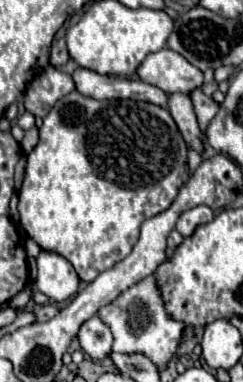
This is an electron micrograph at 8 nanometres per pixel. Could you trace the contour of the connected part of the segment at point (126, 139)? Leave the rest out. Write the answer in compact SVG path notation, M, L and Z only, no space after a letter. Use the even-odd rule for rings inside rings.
M70 92L68 96L60 98L54 108L48 112L48 116L44 118L44 124L40 128L40 142L36 144L36 148L28 154L28 164L26 164L26 174L24 174L24 182L20 188L20 202L18 202L18 212L20 212L20 224L22 228L28 232L28 236L42 248L42 250L50 250L56 252L60 256L64 256L76 270L76 274L80 276L82 282L92 282L100 272L112 268L116 262L120 262L122 258L126 258L136 240L138 240L138 230L140 224L146 218L152 218L160 212L164 212L176 198L178 190L186 184L188 180L188 160L186 160L186 144L176 128L176 122L172 120L170 112L166 108L148 104L148 102L136 102L136 100L94 100L88 96L82 96L80 92Z

